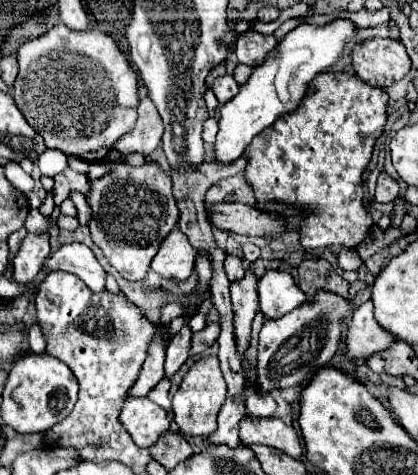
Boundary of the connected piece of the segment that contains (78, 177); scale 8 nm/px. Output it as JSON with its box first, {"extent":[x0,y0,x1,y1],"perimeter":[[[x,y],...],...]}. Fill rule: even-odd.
{"extent":[54,169,90,205],"perimeter":[[[64,169],[62,173],[58,173],[54,177],[54,195],[56,195],[54,203],[60,205],[64,199],[68,199],[68,193],[70,191],[86,193],[88,189],[90,189],[90,181],[88,181],[88,175],[86,173]]]}

